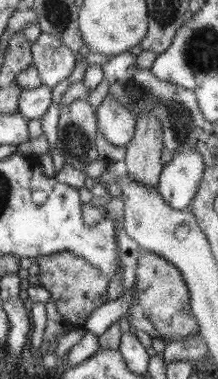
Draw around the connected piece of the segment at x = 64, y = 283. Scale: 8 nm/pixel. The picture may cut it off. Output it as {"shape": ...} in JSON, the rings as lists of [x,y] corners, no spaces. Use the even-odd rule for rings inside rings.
{"shape":[[[63,251],[38,257],[39,270],[37,280],[51,293],[51,301],[55,303],[57,311],[72,328],[84,325],[93,310],[105,305],[109,300],[106,295],[108,280],[83,257],[75,253]]]}

